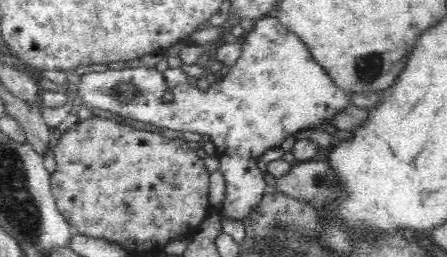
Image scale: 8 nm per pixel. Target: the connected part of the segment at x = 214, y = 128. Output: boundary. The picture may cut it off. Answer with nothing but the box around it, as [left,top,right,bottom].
[75,16,352,222]

